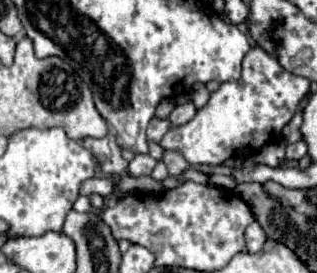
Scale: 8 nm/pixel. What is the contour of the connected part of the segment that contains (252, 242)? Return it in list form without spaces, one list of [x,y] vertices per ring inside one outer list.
[[[253,221],[253,223],[245,229],[245,243],[247,243],[245,251],[249,251],[249,253],[257,253],[257,251],[261,251],[261,247],[263,247],[265,241],[267,241],[267,237],[265,237],[263,229],[259,227],[257,221]]]

